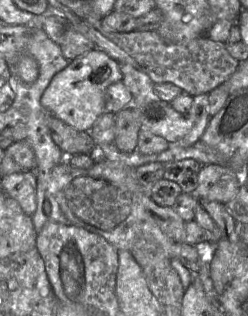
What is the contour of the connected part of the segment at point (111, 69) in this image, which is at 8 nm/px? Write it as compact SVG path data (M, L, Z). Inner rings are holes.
M94 48L71 60L65 69L54 76L41 98L42 107L76 130L90 132L105 111L107 88L122 81L122 77L120 64L105 52Z

